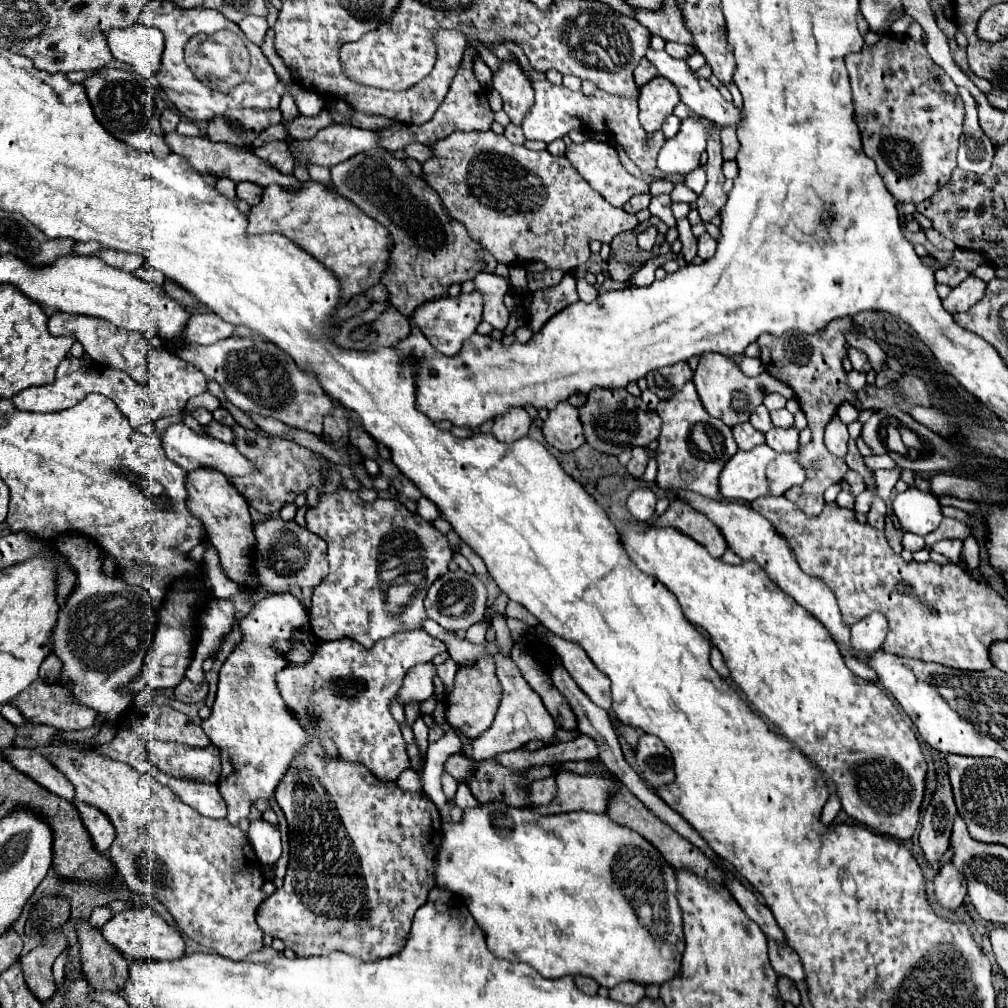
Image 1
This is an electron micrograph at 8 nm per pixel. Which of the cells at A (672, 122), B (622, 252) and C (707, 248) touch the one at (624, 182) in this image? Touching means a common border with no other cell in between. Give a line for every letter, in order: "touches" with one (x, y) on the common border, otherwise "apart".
A: apart
B: apart
C: apart

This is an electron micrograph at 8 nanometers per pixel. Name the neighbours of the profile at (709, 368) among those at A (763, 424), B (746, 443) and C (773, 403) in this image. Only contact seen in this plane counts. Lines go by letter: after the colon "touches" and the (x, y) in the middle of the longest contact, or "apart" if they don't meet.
A: touches (753, 411)
B: touches (740, 423)
C: touches (774, 392)

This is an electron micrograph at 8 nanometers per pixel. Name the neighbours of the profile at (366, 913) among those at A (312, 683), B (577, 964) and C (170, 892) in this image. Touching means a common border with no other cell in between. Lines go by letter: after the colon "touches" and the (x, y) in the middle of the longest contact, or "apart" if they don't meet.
A: touches (365, 767)
B: touches (437, 854)
C: touches (256, 915)

